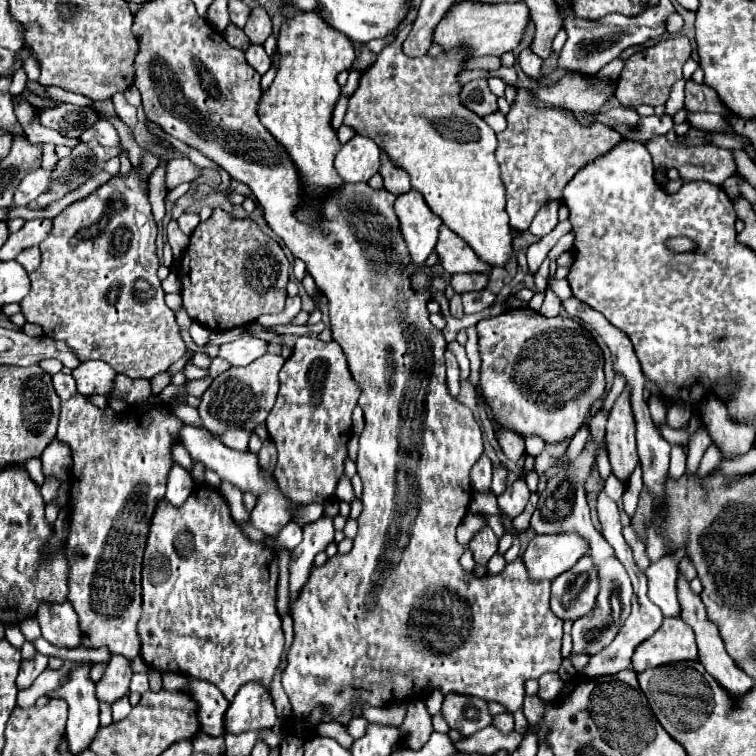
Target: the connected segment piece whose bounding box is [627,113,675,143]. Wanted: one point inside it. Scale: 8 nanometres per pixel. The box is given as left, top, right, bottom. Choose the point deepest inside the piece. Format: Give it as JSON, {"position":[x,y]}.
{"position":[648,127]}

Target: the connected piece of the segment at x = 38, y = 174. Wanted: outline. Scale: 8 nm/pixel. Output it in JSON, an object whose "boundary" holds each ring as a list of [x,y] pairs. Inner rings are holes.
{"boundary":[[[37,169],[37,171],[29,173],[27,177],[23,177],[19,187],[15,189],[13,205],[27,207],[29,201],[33,201],[49,183],[51,183],[51,173],[45,171],[45,169]]]}

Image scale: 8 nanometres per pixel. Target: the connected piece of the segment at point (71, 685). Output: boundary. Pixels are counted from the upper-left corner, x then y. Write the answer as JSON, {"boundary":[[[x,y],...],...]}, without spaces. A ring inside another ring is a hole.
{"boundary":[[[73,661],[63,687],[47,693],[49,698],[65,699],[69,705],[67,741],[73,755],[85,751],[99,727],[99,703],[95,697],[95,681],[89,677],[87,661]]]}

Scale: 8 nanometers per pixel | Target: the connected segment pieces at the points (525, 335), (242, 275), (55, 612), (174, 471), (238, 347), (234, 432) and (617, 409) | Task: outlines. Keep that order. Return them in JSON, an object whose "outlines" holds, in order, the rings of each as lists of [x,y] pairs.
{"outlines":[[[[529,307],[511,309],[501,315],[481,319],[477,323],[477,335],[481,355],[479,385],[483,389],[483,401],[491,407],[495,421],[517,433],[539,435],[547,443],[573,437],[587,419],[591,405],[605,391],[603,353],[593,335],[567,315],[547,319]]],[[[213,209],[213,215],[197,225],[183,253],[181,269],[181,297],[189,317],[213,331],[243,327],[263,313],[285,309],[289,261],[281,245],[253,221],[235,219],[223,209]]],[[[65,601],[63,605],[45,605],[43,609],[39,609],[37,621],[41,625],[43,637],[53,647],[75,649],[85,639],[85,633],[79,627],[79,617],[69,601]]],[[[173,463],[171,471],[169,471],[169,477],[167,477],[165,499],[169,503],[173,503],[175,507],[179,507],[191,495],[193,487],[195,485],[193,485],[193,479],[191,479],[191,473],[185,467],[181,467],[179,463]]],[[[243,333],[237,341],[225,343],[219,347],[219,357],[229,361],[231,365],[249,365],[257,357],[261,357],[267,351],[267,341]]],[[[235,427],[235,429],[229,429],[227,433],[223,433],[221,437],[223,437],[223,441],[227,441],[227,445],[231,445],[231,447],[243,451],[243,449],[247,449],[251,431],[245,429],[245,427]]],[[[627,389],[615,401],[607,417],[607,451],[613,467],[613,475],[627,483],[639,457],[635,447],[635,421],[631,413],[631,403],[627,401]]]]}

